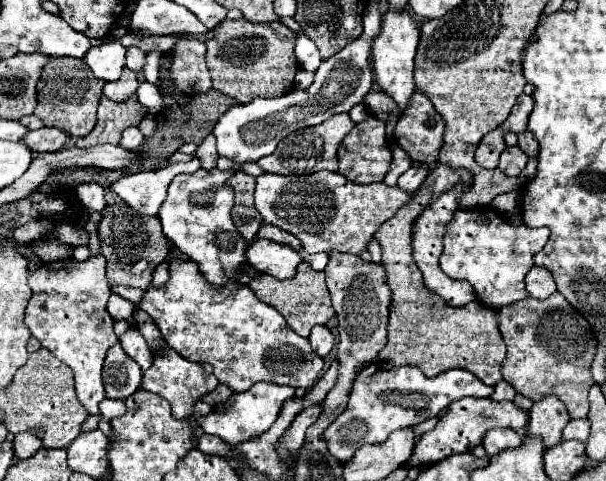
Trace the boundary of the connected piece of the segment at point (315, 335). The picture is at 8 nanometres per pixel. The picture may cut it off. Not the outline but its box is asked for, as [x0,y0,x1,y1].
[308,325,334,357]

